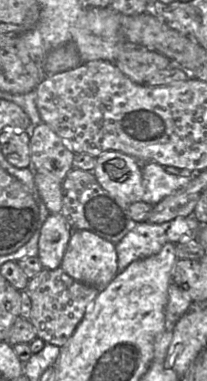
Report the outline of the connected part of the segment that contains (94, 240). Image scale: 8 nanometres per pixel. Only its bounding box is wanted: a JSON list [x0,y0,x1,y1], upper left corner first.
[61,230,117,291]

